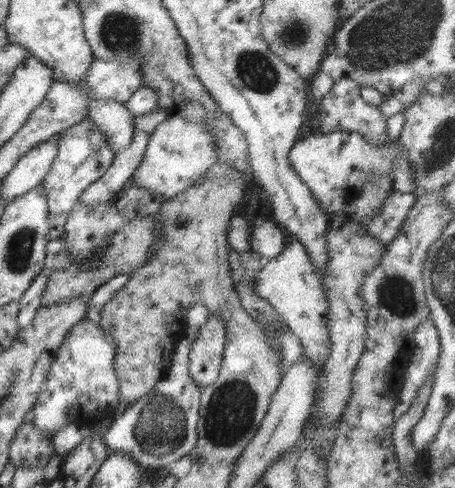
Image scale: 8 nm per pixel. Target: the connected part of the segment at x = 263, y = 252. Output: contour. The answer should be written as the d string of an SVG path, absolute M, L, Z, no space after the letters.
M256 222L250 238L250 249L258 252L266 261L280 256L286 250L285 230L270 222Z

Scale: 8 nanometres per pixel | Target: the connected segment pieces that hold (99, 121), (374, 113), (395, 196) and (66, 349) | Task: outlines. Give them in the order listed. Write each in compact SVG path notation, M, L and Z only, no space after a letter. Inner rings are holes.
M89 98L83 120L100 130L114 155L126 149L134 139L135 117L122 102Z
M340 78L336 82L330 93L323 96L319 103L318 122L320 132L328 134L334 131L359 132L369 142L373 144L383 144L387 141L387 117L382 114L381 110L373 105L367 104L359 94L360 85L348 78Z
M394 190L384 200L381 212L362 222L364 229L368 229L384 244L394 240L394 236L398 236L416 201L414 194Z
M84 317L73 325L58 348L44 386L29 413L34 425L52 438L70 421L81 426L91 424L91 415L100 409L112 407L120 411L125 405L120 401L120 382L114 370L115 357L114 339L99 323Z

